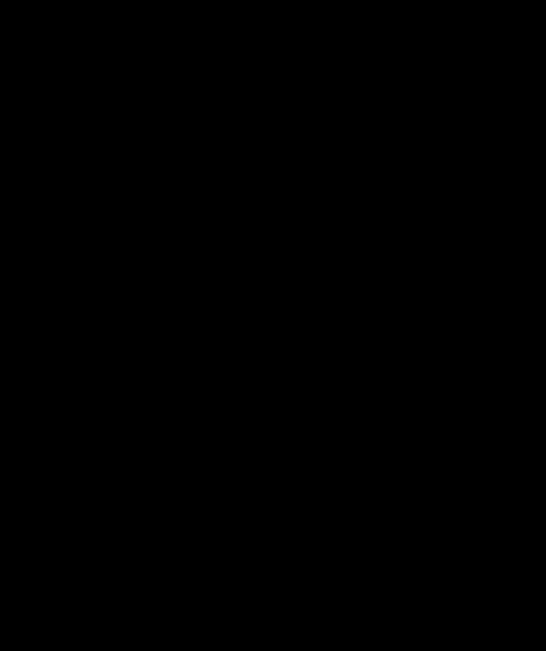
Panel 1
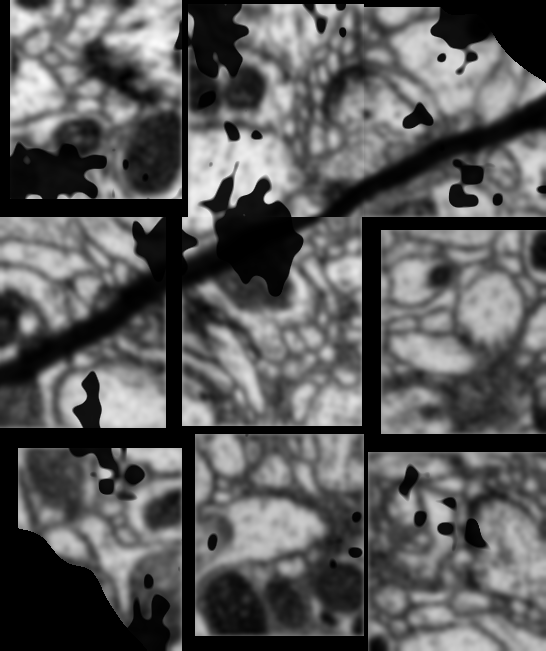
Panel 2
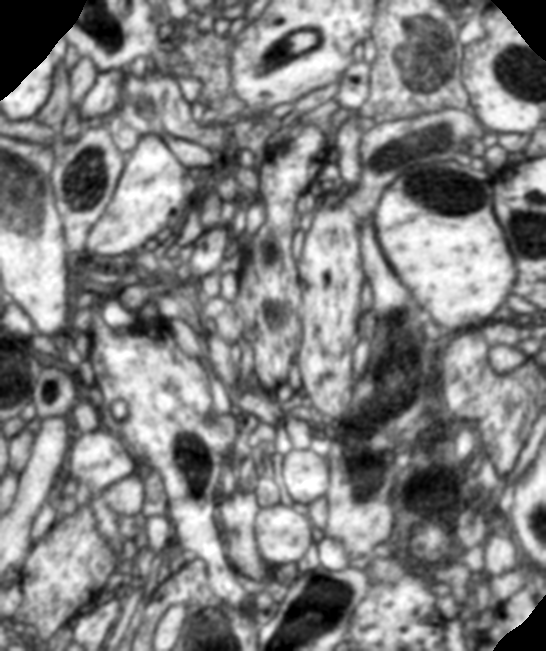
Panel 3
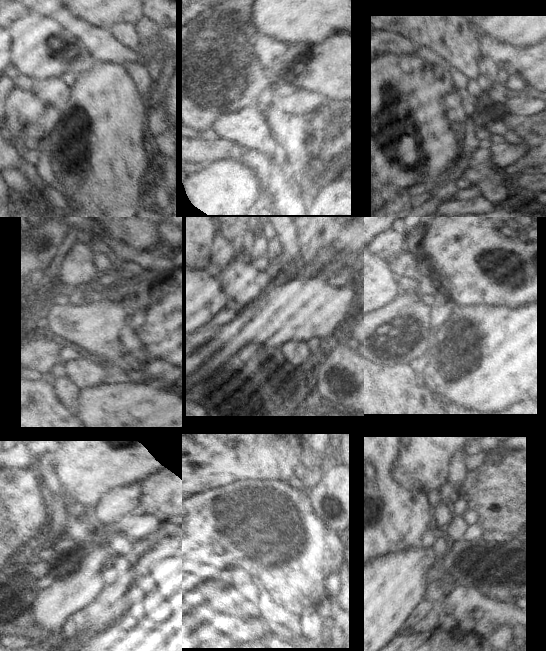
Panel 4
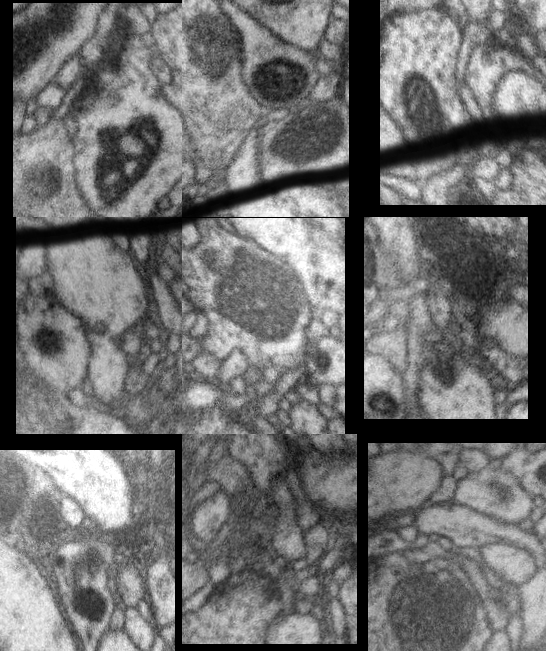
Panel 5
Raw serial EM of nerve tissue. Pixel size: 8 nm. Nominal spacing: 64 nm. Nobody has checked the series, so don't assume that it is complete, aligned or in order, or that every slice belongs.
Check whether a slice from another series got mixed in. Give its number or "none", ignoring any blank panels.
none

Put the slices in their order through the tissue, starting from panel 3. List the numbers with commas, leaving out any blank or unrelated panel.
3, 2, 5, 4

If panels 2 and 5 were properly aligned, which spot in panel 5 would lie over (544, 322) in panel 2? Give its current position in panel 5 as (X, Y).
(434, 515)

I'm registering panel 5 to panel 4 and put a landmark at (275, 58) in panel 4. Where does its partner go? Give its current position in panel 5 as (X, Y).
(28, 271)

